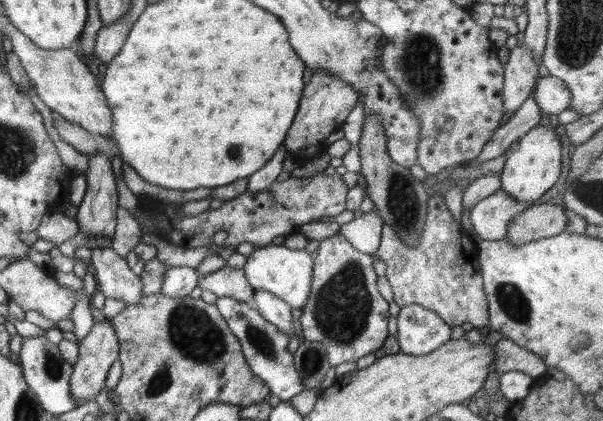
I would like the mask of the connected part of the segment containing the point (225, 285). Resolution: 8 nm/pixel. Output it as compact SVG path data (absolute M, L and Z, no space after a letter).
M225 265L217 272L212 272L206 278L199 280L199 286L202 290L213 292L219 298L229 297L245 302L251 308L256 308L256 302L253 300L254 288L246 279L243 269L231 268Z

